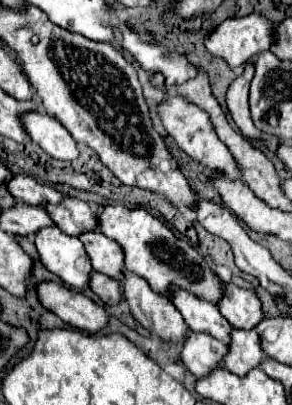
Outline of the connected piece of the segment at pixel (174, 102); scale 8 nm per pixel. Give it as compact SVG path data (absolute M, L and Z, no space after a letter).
M168 95L168 97L164 97L164 101L158 103L158 117L164 123L164 129L168 131L168 135L178 143L178 147L186 155L190 155L192 159L200 161L210 171L222 171L230 179L238 179L240 177L238 175L238 167L236 167L234 157L230 155L228 147L218 139L208 115L202 113L194 103L186 101L180 95Z

